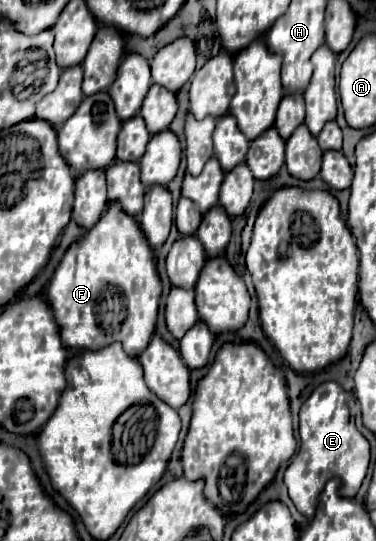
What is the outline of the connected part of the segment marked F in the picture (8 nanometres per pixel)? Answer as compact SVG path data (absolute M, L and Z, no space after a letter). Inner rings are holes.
M110 202L100 222L64 254L50 280L48 302L56 322L60 324L60 338L66 348L100 350L112 342L120 342L128 356L138 358L154 334L160 292L162 284L156 272L154 256L138 222L122 212L120 204ZM110 304L110 322L118 322L120 312L124 312L124 320L118 328L106 332L98 320L98 312L110 312Z

